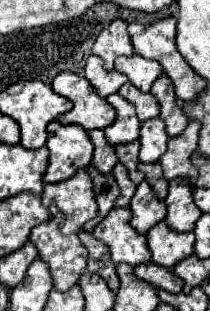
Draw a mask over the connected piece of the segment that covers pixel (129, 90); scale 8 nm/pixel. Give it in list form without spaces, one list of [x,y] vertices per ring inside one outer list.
[[[130,81],[124,87],[120,87],[118,93],[136,107],[136,113],[138,113],[140,121],[146,121],[146,119],[152,119],[152,117],[160,115],[160,105],[158,105],[156,97],[152,93],[142,93]]]

